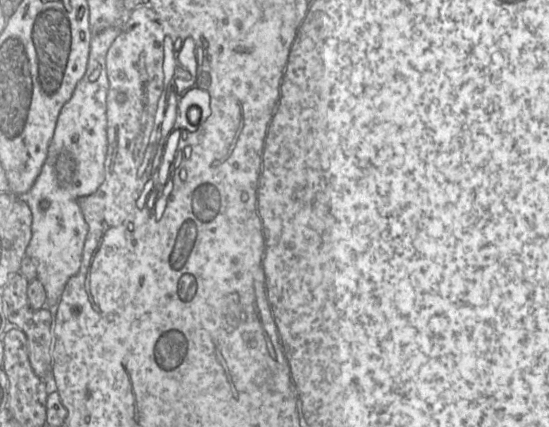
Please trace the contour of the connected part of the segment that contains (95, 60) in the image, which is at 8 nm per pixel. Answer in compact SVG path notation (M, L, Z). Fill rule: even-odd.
M110 27L97 34L92 34L85 74L77 83L71 98L63 105L41 172L31 189L24 195L24 200L32 214L32 236L25 254L34 261L37 269L37 279L46 291L47 302L45 307L57 306L67 281L79 271L81 265L88 226L77 200L96 192L104 180L105 159L108 149L106 98L109 90L106 55L119 32L120 27ZM43 199L47 199L50 203L49 208L45 211L39 208L39 203Z

